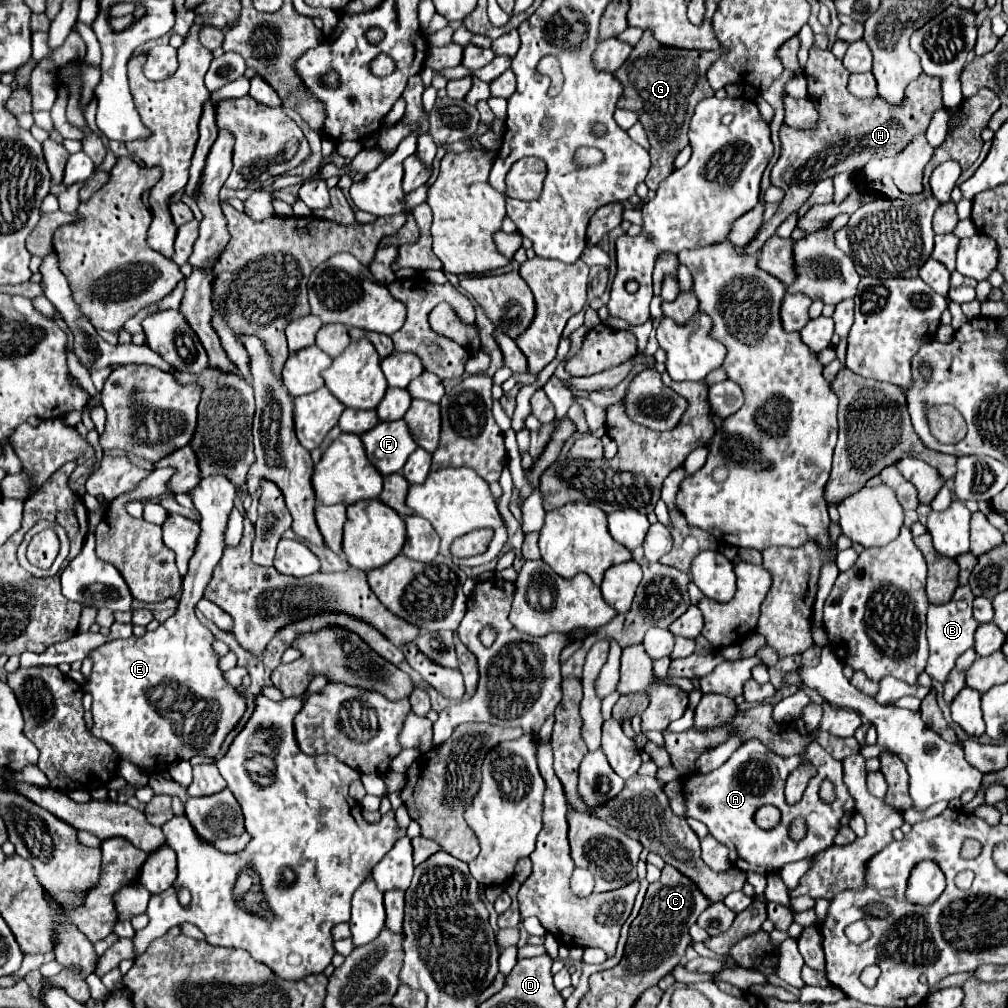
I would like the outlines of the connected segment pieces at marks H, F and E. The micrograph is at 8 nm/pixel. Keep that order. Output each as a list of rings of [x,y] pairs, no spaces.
[[[811,48],[809,58],[805,64],[805,78],[809,88],[809,100],[817,106],[821,112],[819,128],[815,132],[803,132],[793,130],[787,124],[779,130],[781,140],[781,156],[777,164],[771,170],[771,184],[785,190],[785,198],[775,212],[775,216],[761,226],[761,232],[757,238],[745,246],[743,252],[757,254],[763,244],[775,234],[779,224],[795,210],[799,210],[809,194],[813,192],[815,184],[823,178],[831,178],[843,172],[857,174],[871,158],[875,156],[893,156],[903,146],[915,138],[915,134],[925,134],[933,114],[937,110],[943,110],[943,96],[941,96],[941,82],[939,78],[931,78],[927,74],[921,74],[917,80],[913,80],[907,86],[907,96],[903,100],[903,106],[887,106],[883,98],[865,98],[859,100],[853,94],[849,94],[845,82],[849,78],[849,72],[845,70],[843,62],[833,56],[831,50],[819,50]]]
[[[403,420],[379,422],[367,434],[361,434],[369,462],[383,474],[393,474],[403,468],[409,454],[417,448]]]
[[[207,476],[191,492],[187,492],[201,514],[201,536],[195,556],[189,562],[189,572],[183,578],[183,598],[177,612],[163,622],[155,632],[145,632],[143,636],[127,640],[109,640],[99,648],[89,652],[93,660],[93,672],[89,676],[87,692],[93,696],[93,736],[109,742],[123,760],[133,762],[147,774],[157,774],[167,770],[169,764],[177,760],[189,760],[191,756],[211,756],[219,754],[219,746],[227,732],[237,724],[245,712],[245,700],[223,680],[223,672],[217,668],[217,656],[211,648],[213,634],[195,618],[195,604],[203,598],[203,590],[211,578],[215,564],[223,554],[223,530],[227,516],[233,508],[235,486],[225,476]]]

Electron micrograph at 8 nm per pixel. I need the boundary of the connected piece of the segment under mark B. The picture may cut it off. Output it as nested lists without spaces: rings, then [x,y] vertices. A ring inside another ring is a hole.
[[[959,586],[953,594],[953,598],[947,602],[947,604],[941,604],[941,606],[929,606],[929,612],[927,612],[927,642],[929,642],[929,662],[927,662],[927,668],[925,672],[939,680],[939,682],[945,682],[949,672],[953,670],[955,666],[955,660],[969,648],[973,648],[973,634],[975,634],[975,628],[979,626],[979,622],[973,618],[971,614],[971,602],[973,602],[973,592],[969,586]],[[957,602],[967,602],[965,608],[959,608]]]

